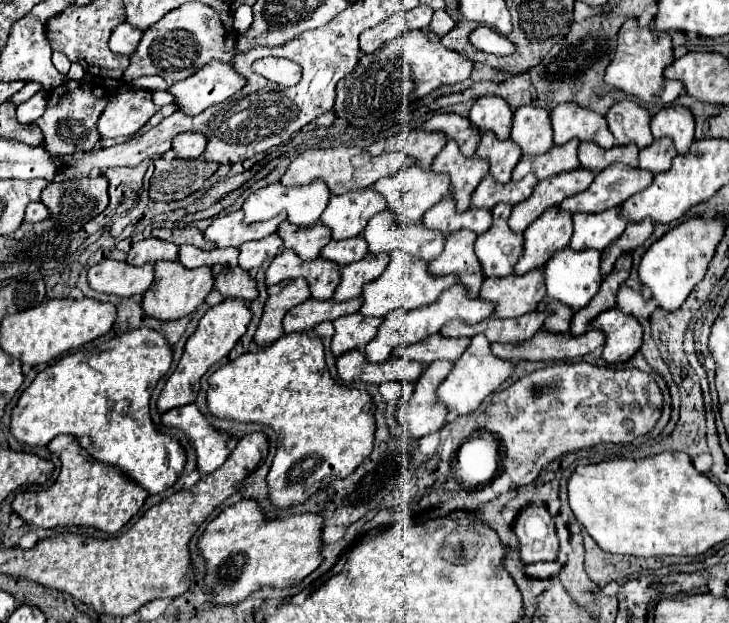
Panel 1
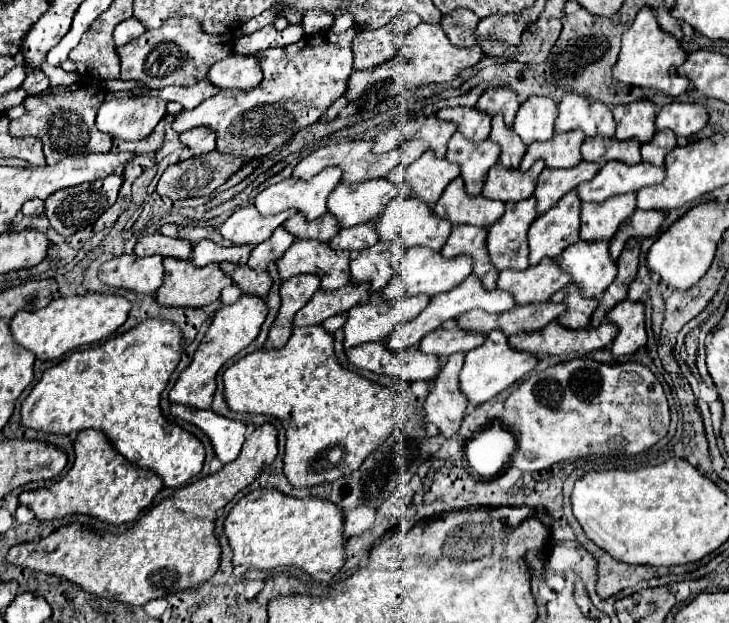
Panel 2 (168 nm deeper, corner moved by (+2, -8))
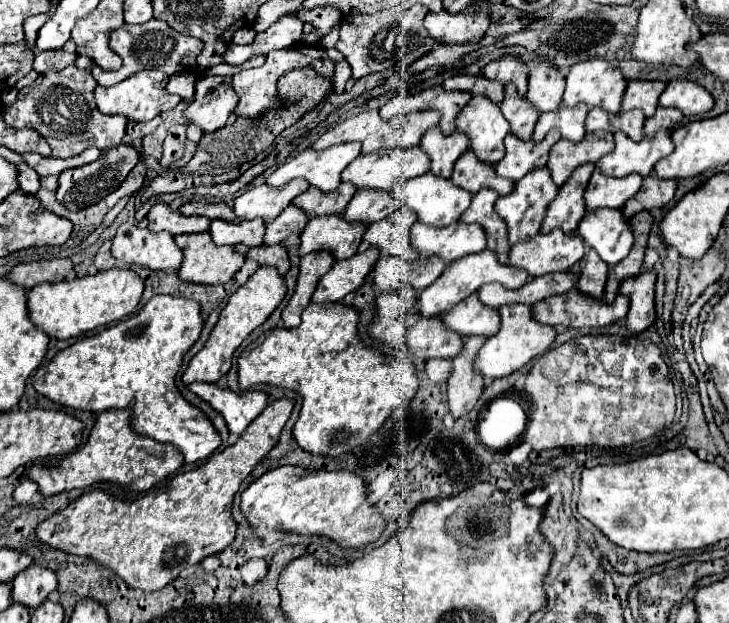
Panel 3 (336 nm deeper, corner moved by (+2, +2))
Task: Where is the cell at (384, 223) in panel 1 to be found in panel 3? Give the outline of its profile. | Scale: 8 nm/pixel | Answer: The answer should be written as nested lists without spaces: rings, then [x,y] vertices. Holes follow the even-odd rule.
[[[428,171],[406,181],[402,185],[400,199],[416,211],[418,221],[436,227],[448,227],[468,209],[472,195],[466,189],[452,185],[450,179]]]

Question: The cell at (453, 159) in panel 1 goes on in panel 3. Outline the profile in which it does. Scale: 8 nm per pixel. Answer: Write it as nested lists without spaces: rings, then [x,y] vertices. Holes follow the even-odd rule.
[[[486,95],[472,97],[472,101],[464,109],[464,113],[460,113],[460,117],[456,121],[456,129],[470,137],[470,149],[476,153],[478,159],[494,165],[504,157],[504,137],[510,133],[510,125],[504,119],[504,115],[500,113],[498,103],[490,101]]]

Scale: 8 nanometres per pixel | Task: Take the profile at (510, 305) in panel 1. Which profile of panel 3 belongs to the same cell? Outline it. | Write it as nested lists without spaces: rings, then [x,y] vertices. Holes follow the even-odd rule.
[[[552,229],[550,233],[536,233],[516,243],[510,251],[510,265],[526,269],[530,277],[540,277],[554,271],[568,271],[584,253],[586,247],[578,233],[566,235],[560,229]]]

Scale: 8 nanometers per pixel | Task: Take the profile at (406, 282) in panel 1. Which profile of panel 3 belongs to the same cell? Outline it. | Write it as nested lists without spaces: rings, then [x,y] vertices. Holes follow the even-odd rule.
[[[416,221],[412,227],[412,245],[420,251],[420,257],[440,255],[446,263],[452,263],[464,255],[478,253],[486,247],[486,233],[480,225],[456,221],[448,227],[432,227]]]

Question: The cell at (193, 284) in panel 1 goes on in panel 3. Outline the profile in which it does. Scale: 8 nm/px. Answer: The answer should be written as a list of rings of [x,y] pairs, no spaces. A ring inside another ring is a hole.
[[[210,231],[184,233],[174,237],[176,245],[184,251],[184,261],[178,273],[184,277],[184,281],[222,285],[236,275],[246,257],[236,253],[234,247],[216,245],[208,233]]]

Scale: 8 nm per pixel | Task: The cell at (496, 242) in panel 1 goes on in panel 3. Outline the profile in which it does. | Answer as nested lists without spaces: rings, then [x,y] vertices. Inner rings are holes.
[[[540,167],[540,169],[532,169],[532,173],[528,173],[528,177],[522,177],[510,195],[498,197],[496,211],[508,225],[510,245],[516,245],[516,243],[526,241],[528,237],[536,235],[536,231],[542,225],[542,219],[546,217],[546,209],[556,195],[558,195],[558,185],[552,181],[548,167]]]

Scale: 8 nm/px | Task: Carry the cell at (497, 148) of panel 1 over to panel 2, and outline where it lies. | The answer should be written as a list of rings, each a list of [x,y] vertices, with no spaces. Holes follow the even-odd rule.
[[[496,115],[492,119],[492,131],[488,137],[492,143],[500,145],[502,153],[500,153],[500,165],[506,169],[516,169],[526,153],[526,147],[522,143],[522,139],[510,129],[504,127],[504,121],[500,119],[500,115]]]

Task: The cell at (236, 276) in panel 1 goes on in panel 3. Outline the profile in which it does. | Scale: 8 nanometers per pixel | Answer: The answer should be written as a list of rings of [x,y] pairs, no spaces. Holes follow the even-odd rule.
[[[260,245],[260,247],[252,247],[246,257],[258,261],[260,265],[276,265],[282,275],[286,275],[286,271],[290,269],[288,249],[284,245]]]

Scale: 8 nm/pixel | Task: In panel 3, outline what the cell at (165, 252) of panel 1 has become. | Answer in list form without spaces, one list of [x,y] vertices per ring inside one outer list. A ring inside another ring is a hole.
[[[154,203],[148,213],[148,227],[152,231],[170,231],[172,235],[180,233],[202,233],[208,231],[212,219],[208,217],[184,217],[182,213],[170,209],[168,203]]]

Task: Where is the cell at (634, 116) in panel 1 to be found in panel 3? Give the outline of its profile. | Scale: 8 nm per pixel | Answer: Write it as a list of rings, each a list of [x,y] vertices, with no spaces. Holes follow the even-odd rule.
[[[632,79],[628,83],[628,89],[624,93],[624,101],[622,101],[622,111],[630,111],[630,109],[642,109],[646,117],[652,117],[652,113],[658,107],[658,97],[662,95],[662,91],[666,89],[666,83],[660,79]]]

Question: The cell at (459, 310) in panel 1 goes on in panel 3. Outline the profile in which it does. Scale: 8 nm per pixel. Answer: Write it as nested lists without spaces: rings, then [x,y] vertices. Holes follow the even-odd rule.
[[[484,249],[480,253],[472,253],[468,257],[460,257],[458,261],[452,261],[452,265],[448,265],[444,269],[444,273],[428,287],[420,293],[418,297],[418,309],[424,317],[438,317],[442,315],[448,307],[452,309],[456,303],[460,303],[464,297],[472,295],[474,291],[478,291],[482,285],[486,283],[502,283],[508,289],[518,289],[524,283],[528,283],[530,275],[524,269],[512,267],[512,265],[500,265],[496,253],[492,253],[490,249]]]

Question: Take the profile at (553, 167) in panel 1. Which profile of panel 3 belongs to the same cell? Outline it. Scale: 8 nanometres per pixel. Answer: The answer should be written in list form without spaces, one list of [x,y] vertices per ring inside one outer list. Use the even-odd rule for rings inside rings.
[[[584,103],[574,105],[574,107],[560,105],[558,109],[540,115],[532,139],[542,141],[552,127],[558,127],[562,137],[566,137],[570,141],[582,141],[586,135],[586,129],[584,129],[586,115],[588,115],[588,105],[584,105]]]

